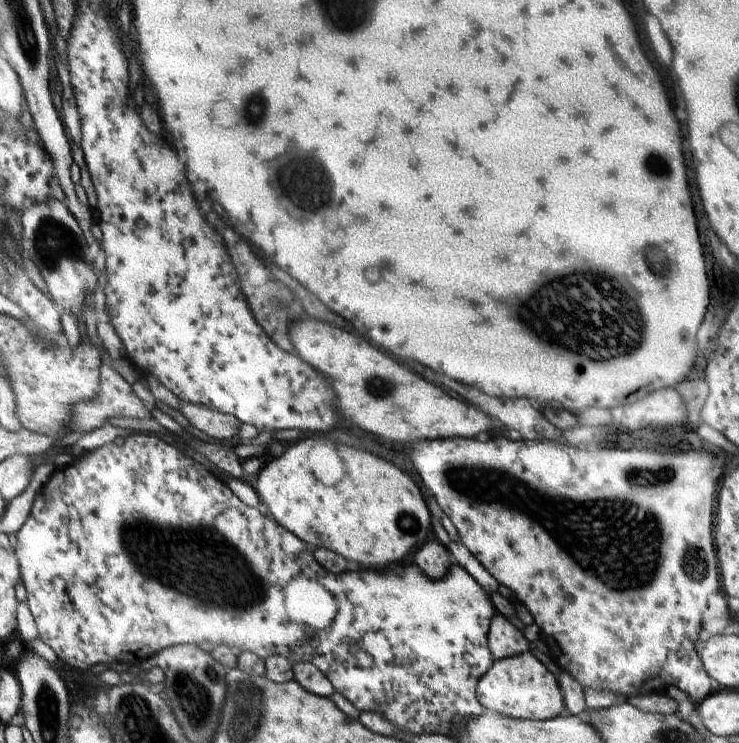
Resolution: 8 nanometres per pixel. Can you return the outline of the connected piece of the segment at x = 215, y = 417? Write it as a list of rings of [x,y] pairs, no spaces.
[[[180,401],[180,412],[192,426],[216,439],[232,439],[238,436],[242,426],[235,416],[190,402]]]

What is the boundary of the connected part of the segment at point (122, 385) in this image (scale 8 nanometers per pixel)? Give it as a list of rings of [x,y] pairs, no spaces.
[[[109,364],[100,365],[100,392],[92,402],[78,402],[72,408],[72,420],[70,420],[70,434],[75,430],[90,432],[101,427],[108,418],[114,416],[130,416],[130,418],[152,418],[151,411],[142,403],[142,400],[132,391],[132,385],[116,372]]]

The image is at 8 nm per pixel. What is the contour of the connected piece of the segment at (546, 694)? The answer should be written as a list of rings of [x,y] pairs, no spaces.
[[[530,651],[495,660],[476,685],[476,694],[487,710],[518,720],[550,720],[566,707],[554,674]]]

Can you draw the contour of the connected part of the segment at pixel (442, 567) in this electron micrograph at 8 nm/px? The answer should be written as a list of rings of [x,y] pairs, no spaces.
[[[424,542],[410,558],[419,566],[419,570],[431,579],[442,579],[446,576],[453,560],[451,553],[440,542]]]

